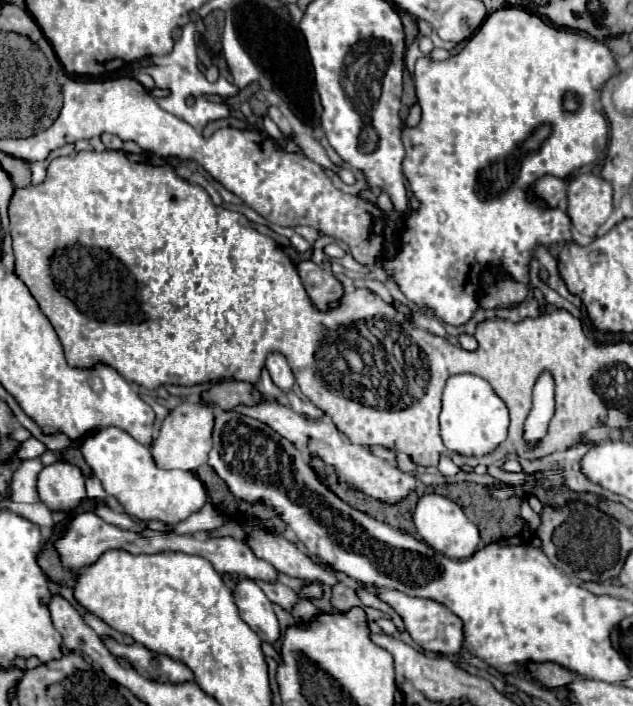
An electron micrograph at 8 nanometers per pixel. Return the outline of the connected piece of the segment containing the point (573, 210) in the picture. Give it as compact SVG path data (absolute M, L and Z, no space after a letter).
M578 174L568 184L568 218L580 234L594 236L612 214L612 184L594 174Z

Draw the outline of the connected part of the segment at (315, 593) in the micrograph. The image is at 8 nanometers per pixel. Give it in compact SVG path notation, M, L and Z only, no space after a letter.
M310 582L310 584L306 584L306 586L302 586L302 590L298 592L298 596L300 598L320 598L322 596L322 586L320 584L316 584L316 582Z

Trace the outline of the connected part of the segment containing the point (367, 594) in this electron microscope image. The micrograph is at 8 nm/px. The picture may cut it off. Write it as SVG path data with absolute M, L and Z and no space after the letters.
M362 586L362 588L358 588L358 590L356 590L356 596L360 598L362 606L368 606L368 608L380 610L380 612L384 612L386 616L392 616L392 614L394 614L394 610L392 610L392 608L390 608L386 602L382 602L382 600L378 598L378 594L376 594L372 588Z

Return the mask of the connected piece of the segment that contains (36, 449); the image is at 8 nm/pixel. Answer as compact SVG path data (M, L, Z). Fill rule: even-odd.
M28 438L24 444L20 444L20 448L16 450L14 458L18 460L28 460L28 458L38 458L44 452L44 444L40 444L34 438Z

